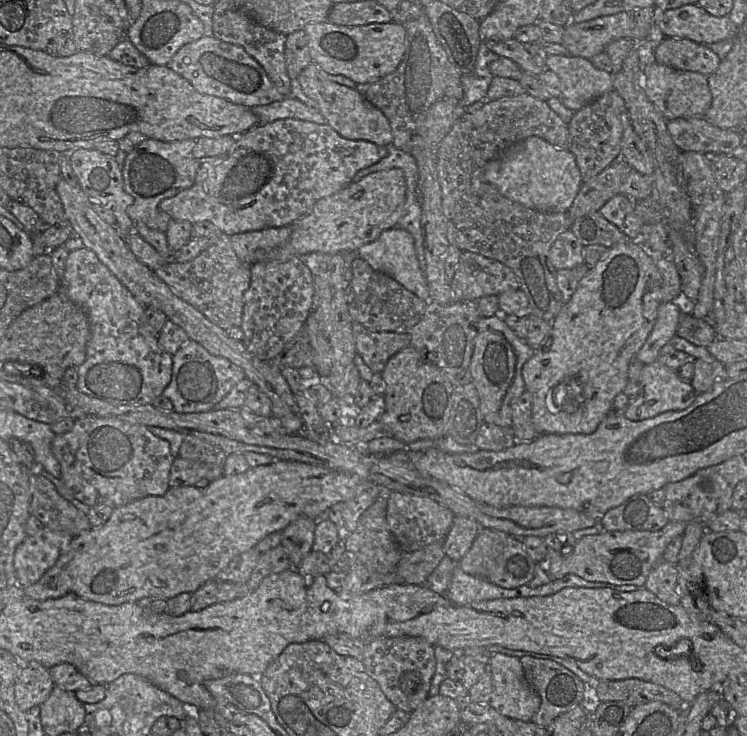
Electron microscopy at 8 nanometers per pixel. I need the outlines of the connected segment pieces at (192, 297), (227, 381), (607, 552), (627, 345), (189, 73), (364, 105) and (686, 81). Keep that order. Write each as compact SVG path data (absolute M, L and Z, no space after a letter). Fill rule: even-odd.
M218 231L216 241L193 260L168 261L154 272L178 297L222 329L228 330L231 327L241 326L244 292L251 280L250 265L239 260L229 236Z
M189 339L172 355L171 381L162 395L171 400L175 412L208 412L219 409L221 401L245 378L242 368L224 357L210 354L202 345Z
M669 521L659 531L606 531L587 535L577 540L572 551L566 555L549 549L542 569L551 579L574 574L590 582L644 587L650 571L661 560L667 545L684 533L686 525L683 522Z
M631 240L627 243L614 245L606 251L606 256L597 262L589 272L580 280L578 287L571 299L563 305L558 315L551 322L550 335L542 341L542 349L537 350L525 362L522 368L522 377L526 391L532 394L532 421L538 435L540 434L592 434L599 424L611 412L614 398L623 393L629 382L628 366L632 358L641 349L648 338L657 318L658 306L662 303L662 276L654 259L646 252L643 244L638 240ZM584 395L584 401L576 396Z
M202 36L183 45L167 66L189 81L198 92L223 98L234 104L254 107L287 98L278 91L262 66L241 46L224 42L215 36Z
M311 62L301 71L296 80L303 92L317 102L318 110L327 124L340 136L349 140L369 141L378 146L392 144L393 134L386 116L369 103L356 89L324 79L320 70L315 63Z
M657 62L643 67L642 87L666 120L703 117L712 102L708 76L699 72L677 70Z

